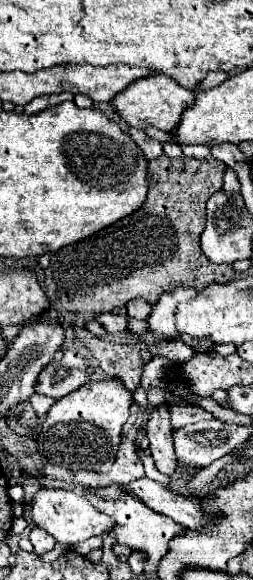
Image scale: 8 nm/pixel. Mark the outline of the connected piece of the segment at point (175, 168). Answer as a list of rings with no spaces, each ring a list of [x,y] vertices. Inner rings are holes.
[[[161,154],[149,162],[149,180],[155,182],[149,186],[149,194],[141,210],[87,240],[61,248],[51,256],[51,262],[45,268],[45,286],[51,308],[43,316],[49,320],[71,318],[75,324],[75,338],[93,352],[105,374],[121,380],[129,392],[135,392],[141,382],[143,360],[139,350],[131,348],[133,344],[95,348],[95,336],[83,328],[83,322],[93,320],[101,312],[125,306],[133,298],[143,298],[145,302],[155,304],[161,294],[171,292],[177,286],[205,288],[211,282],[225,284],[233,280],[235,268],[213,264],[199,244],[205,228],[205,202],[213,192],[223,188],[225,170],[227,166],[215,156],[197,160],[187,156],[169,158],[167,154]],[[121,346],[131,348],[129,358],[125,358],[125,350],[121,350]]]

